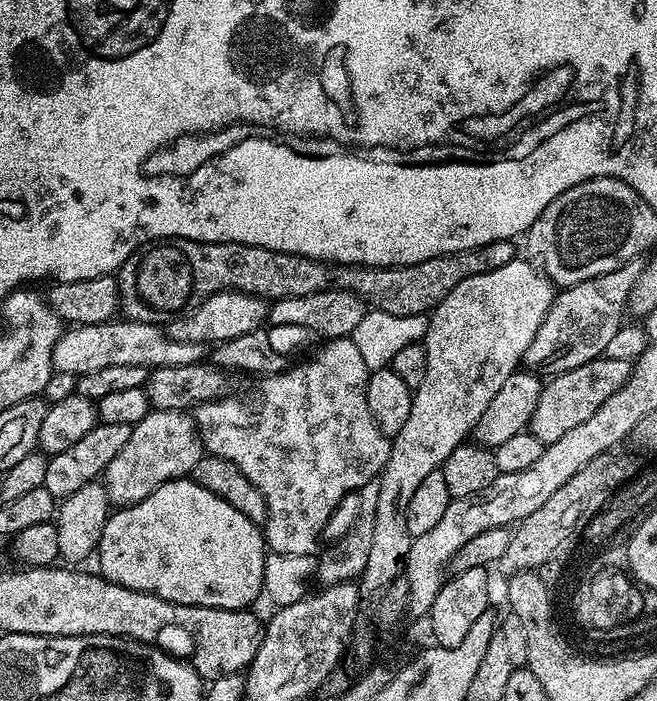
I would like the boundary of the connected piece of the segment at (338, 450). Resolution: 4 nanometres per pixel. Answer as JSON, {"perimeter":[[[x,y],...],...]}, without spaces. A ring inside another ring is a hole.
{"perimeter":[[[347,336],[328,338],[323,343],[324,345],[317,350],[313,360],[304,360],[301,364],[294,365],[293,368],[288,366],[283,371],[272,375],[261,375],[257,379],[257,384],[245,396],[225,394],[219,400],[197,404],[194,409],[196,428],[200,431],[200,440],[204,444],[205,453],[234,462],[234,466],[238,466],[238,470],[242,470],[242,474],[246,474],[246,478],[250,478],[250,482],[254,482],[254,486],[258,486],[262,498],[266,498],[268,516],[262,525],[264,543],[273,553],[282,555],[312,556],[321,547],[320,535],[323,534],[328,519],[335,514],[336,507],[343,502],[344,495],[352,491],[355,493],[364,485],[373,483],[379,477],[380,471],[384,469],[388,461],[388,454],[392,449],[389,437],[384,436],[382,430],[378,430],[378,426],[370,414],[370,406],[366,406],[366,382],[370,370],[366,366],[366,362],[362,362],[362,354],[358,351],[358,346],[354,346],[354,342]]]}

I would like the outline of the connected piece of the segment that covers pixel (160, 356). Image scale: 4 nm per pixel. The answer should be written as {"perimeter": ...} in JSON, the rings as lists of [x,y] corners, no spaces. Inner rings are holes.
{"perimeter":[[[113,318],[104,324],[78,324],[61,331],[58,342],[52,351],[52,366],[57,372],[65,372],[77,377],[90,374],[90,370],[103,370],[105,366],[142,366],[146,369],[161,368],[162,366],[186,366],[201,363],[201,345],[190,342],[176,342],[170,338],[160,324],[147,324],[145,320],[130,320]]]}

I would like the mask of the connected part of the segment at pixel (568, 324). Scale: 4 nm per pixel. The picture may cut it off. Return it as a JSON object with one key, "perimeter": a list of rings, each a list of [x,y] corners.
{"perimeter":[[[635,259],[618,270],[610,270],[610,274],[598,274],[561,287],[546,318],[542,318],[542,326],[538,326],[538,334],[534,334],[534,342],[530,342],[523,363],[529,369],[545,368],[552,374],[574,370],[574,366],[582,366],[603,356],[606,345],[625,323],[624,312],[626,316],[630,290],[634,290],[634,282],[638,282],[641,267],[641,261]]]}

